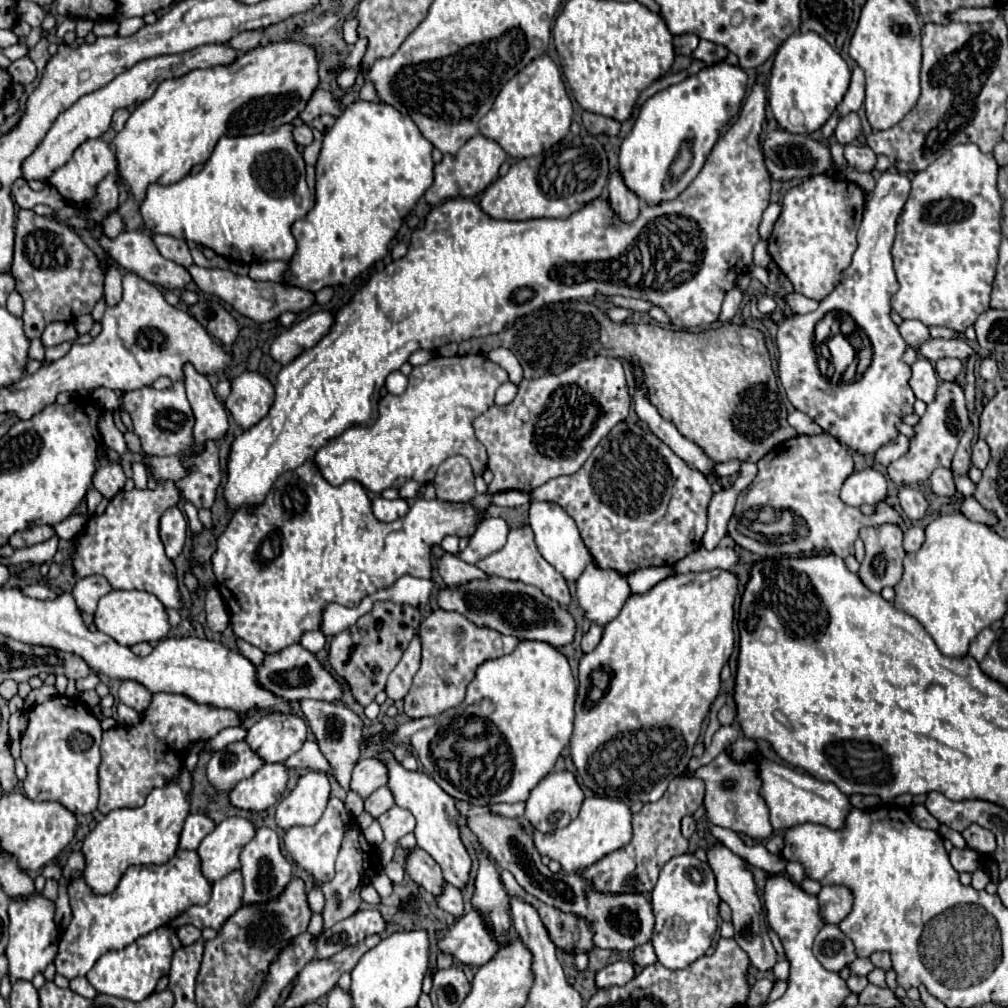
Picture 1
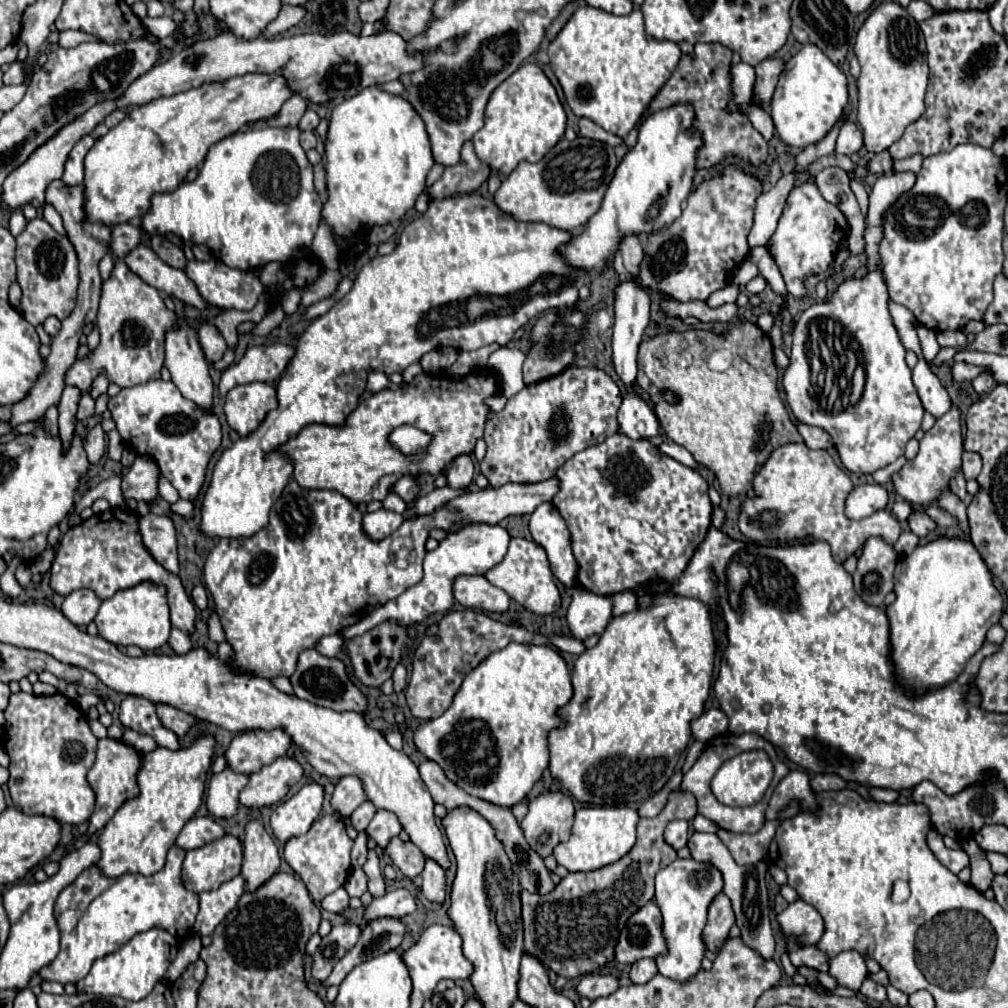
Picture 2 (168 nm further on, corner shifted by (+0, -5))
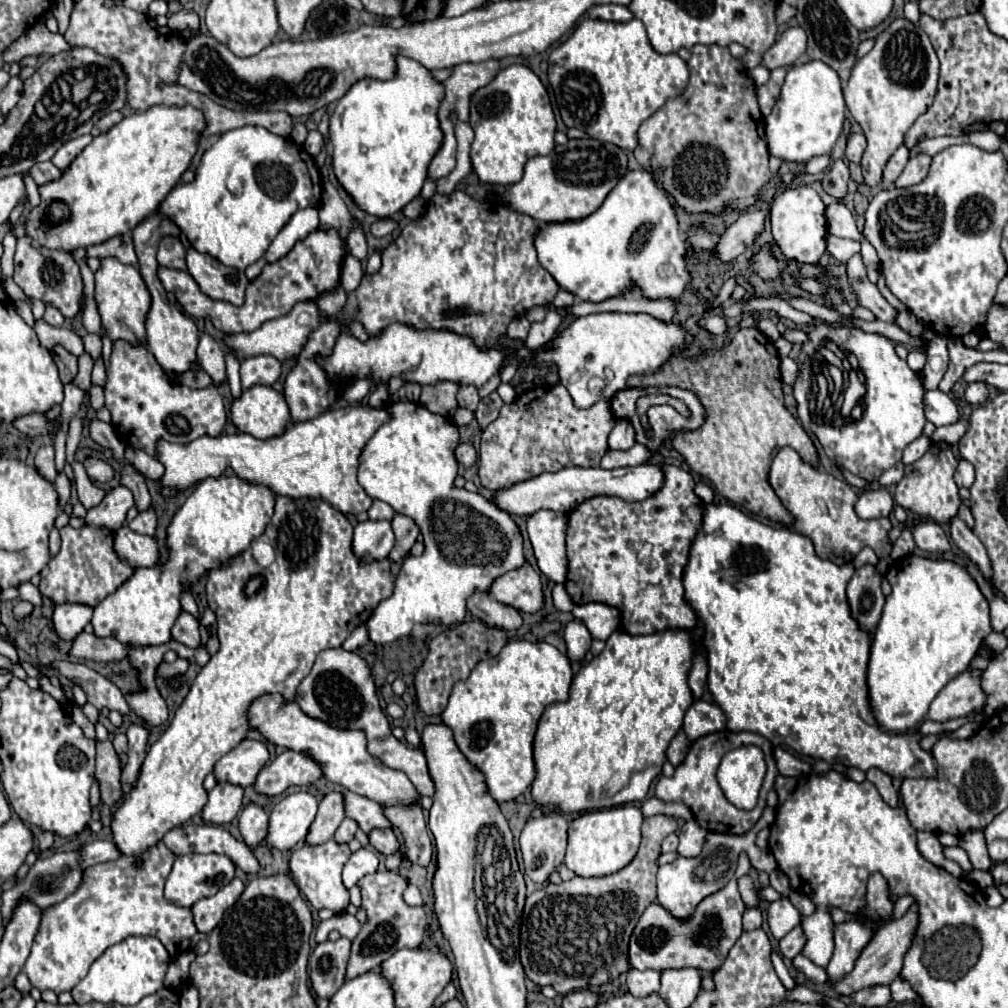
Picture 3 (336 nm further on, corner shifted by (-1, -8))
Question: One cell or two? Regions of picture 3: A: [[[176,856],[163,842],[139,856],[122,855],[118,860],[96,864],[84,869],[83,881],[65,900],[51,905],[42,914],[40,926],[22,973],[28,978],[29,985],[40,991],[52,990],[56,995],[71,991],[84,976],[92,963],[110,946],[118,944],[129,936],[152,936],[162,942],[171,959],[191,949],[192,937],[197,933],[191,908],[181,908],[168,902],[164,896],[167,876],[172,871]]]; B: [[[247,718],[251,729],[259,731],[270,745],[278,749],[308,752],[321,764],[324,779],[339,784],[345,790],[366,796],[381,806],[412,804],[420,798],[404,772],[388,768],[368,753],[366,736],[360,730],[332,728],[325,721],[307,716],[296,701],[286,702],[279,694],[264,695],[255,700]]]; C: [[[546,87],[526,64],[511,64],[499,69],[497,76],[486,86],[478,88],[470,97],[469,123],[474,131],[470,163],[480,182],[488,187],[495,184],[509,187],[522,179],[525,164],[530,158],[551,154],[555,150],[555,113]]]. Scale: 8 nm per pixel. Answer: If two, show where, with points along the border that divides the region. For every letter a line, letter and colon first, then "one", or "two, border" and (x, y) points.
A: one
B: one
C: one

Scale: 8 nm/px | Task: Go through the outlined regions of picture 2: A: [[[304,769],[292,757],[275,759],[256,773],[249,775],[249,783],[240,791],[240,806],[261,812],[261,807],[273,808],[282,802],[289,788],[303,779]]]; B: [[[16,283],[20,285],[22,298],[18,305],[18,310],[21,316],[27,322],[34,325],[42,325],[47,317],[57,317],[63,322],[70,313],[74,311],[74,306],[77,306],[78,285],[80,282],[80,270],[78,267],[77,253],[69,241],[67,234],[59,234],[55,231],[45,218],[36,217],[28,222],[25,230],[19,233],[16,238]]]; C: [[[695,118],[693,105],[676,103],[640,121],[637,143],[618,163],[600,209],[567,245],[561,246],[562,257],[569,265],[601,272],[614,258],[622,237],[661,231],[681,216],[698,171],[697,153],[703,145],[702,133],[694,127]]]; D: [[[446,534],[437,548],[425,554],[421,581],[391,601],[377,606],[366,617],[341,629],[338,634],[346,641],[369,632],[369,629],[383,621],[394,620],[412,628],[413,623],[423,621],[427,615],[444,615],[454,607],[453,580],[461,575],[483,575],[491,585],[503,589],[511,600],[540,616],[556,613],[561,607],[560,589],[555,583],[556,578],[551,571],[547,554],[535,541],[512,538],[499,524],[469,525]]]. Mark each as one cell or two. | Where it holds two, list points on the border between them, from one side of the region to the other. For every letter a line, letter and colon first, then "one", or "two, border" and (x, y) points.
A: one
B: one
C: one
D: two, border (511, 537), (504, 556), (484, 575)

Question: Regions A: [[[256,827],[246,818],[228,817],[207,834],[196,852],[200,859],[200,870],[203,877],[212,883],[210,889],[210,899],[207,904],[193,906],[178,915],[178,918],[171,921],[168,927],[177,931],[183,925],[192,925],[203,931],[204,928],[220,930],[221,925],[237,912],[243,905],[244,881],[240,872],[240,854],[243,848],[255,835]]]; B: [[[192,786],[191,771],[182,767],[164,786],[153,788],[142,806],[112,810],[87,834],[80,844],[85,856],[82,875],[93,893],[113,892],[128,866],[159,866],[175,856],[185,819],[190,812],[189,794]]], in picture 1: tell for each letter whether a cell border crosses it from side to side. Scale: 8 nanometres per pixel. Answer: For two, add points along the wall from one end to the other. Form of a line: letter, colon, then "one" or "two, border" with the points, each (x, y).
A: two, border (239, 870), (234, 869), (223, 877), (211, 882)
B: one

